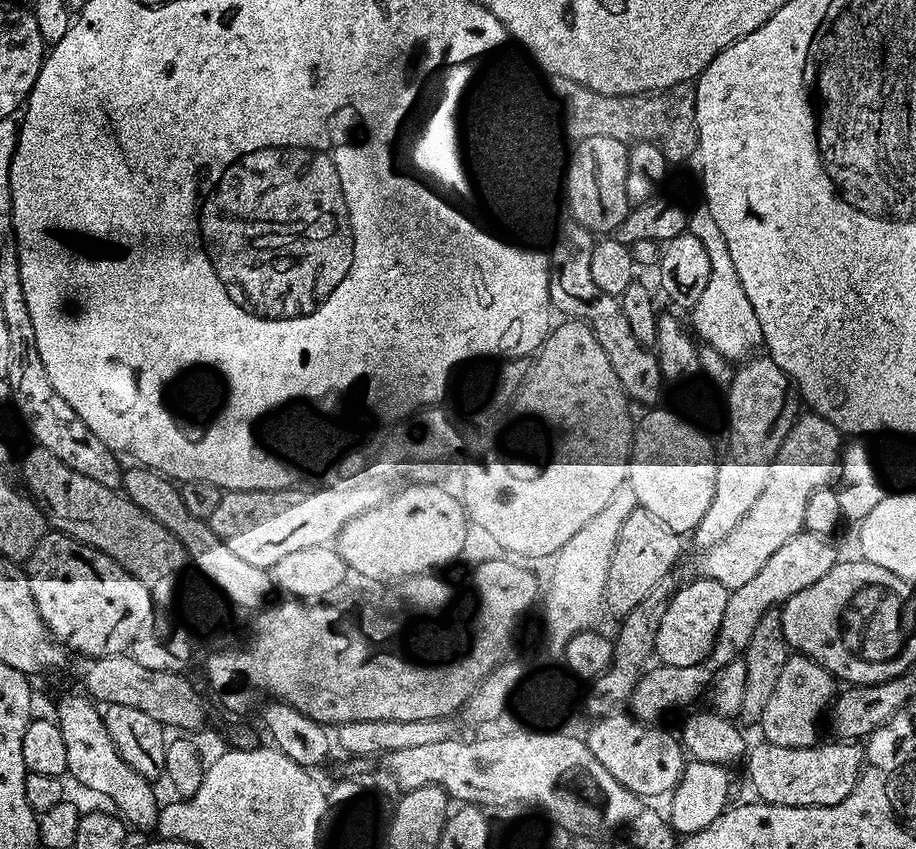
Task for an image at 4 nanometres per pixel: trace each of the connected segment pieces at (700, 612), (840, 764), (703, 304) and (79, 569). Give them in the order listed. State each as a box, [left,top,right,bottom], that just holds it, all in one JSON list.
[[655,580,730,666],[746,742,864,806],[686,206,764,361],[26,534,154,656]]

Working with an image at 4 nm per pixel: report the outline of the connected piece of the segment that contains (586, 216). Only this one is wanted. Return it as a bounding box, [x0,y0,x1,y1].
[564,138,630,234]

